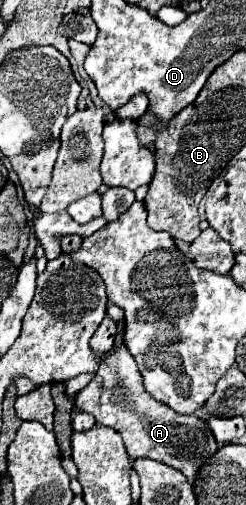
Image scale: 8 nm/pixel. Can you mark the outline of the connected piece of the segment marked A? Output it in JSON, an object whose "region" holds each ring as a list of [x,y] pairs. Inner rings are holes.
{"region":[[[117,335],[115,349],[99,361],[95,379],[77,395],[75,407],[91,413],[97,425],[113,427],[121,433],[123,443],[131,459],[147,457],[169,467],[179,469],[189,481],[195,479],[201,463],[217,451],[217,441],[207,423],[197,415],[181,415],[169,409],[165,403],[155,401],[145,389],[135,359],[123,343],[123,335]]]}

